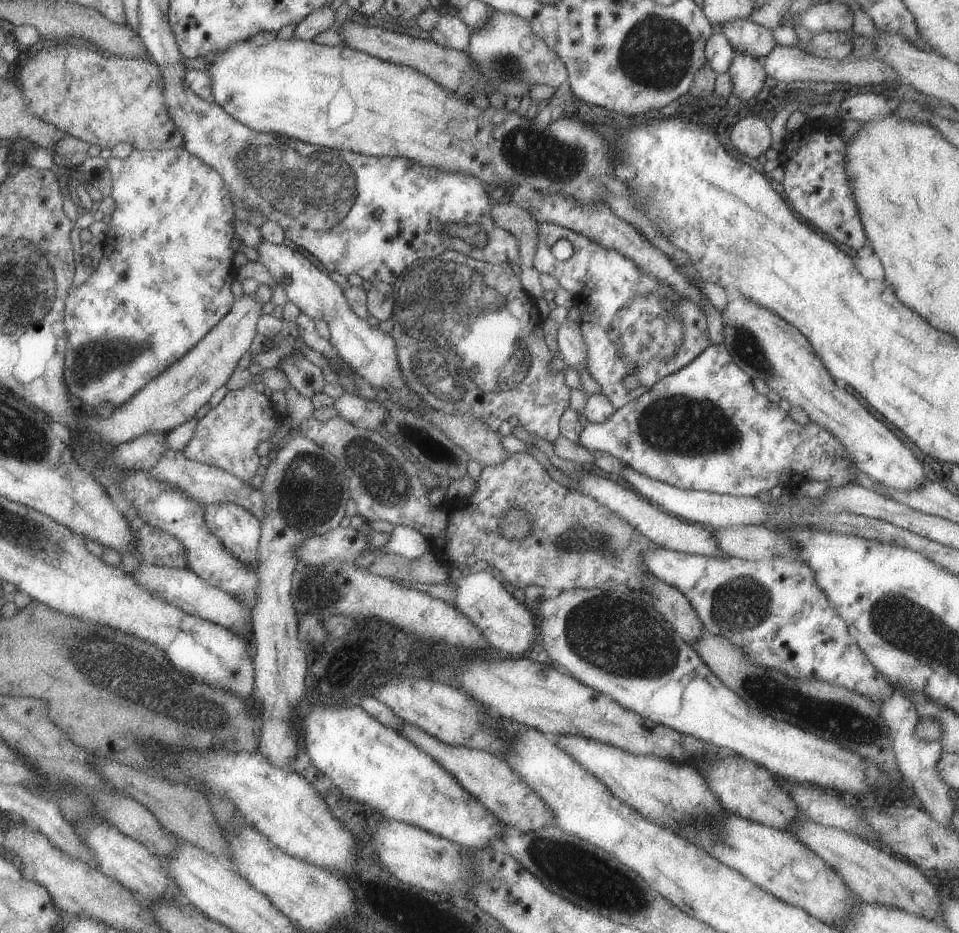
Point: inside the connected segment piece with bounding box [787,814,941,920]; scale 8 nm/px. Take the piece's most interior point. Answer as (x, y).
(873, 874)

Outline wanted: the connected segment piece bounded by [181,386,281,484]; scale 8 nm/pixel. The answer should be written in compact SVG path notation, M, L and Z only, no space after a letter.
M253 386L233 390L223 398L223 402L217 408L199 414L197 428L181 454L197 464L221 468L247 484L255 476L255 470L259 466L259 456L255 454L257 444L261 440L267 440L279 424L281 422L275 420L273 402L263 394L255 392Z

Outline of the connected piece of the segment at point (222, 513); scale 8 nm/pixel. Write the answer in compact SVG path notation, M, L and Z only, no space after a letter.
M209 504L205 524L223 548L243 566L259 558L257 544L261 538L261 520L239 504Z

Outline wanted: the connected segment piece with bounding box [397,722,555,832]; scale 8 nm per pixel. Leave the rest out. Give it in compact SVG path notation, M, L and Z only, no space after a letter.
M409 722L401 724L401 728L397 728L397 732L405 740L409 740L417 750L421 750L429 758L433 758L445 772L449 772L449 776L453 776L453 780L457 780L457 784L469 796L473 796L473 800L477 800L495 818L499 818L503 826L513 826L513 828L519 828L521 832L555 826L553 814L543 804L543 800L539 800L537 792L531 792L531 788L519 776L515 776L511 772L511 768L505 764L505 760L501 760L497 754L491 754L485 750L471 750L465 746L449 746L443 740L427 734L425 730L421 730Z

